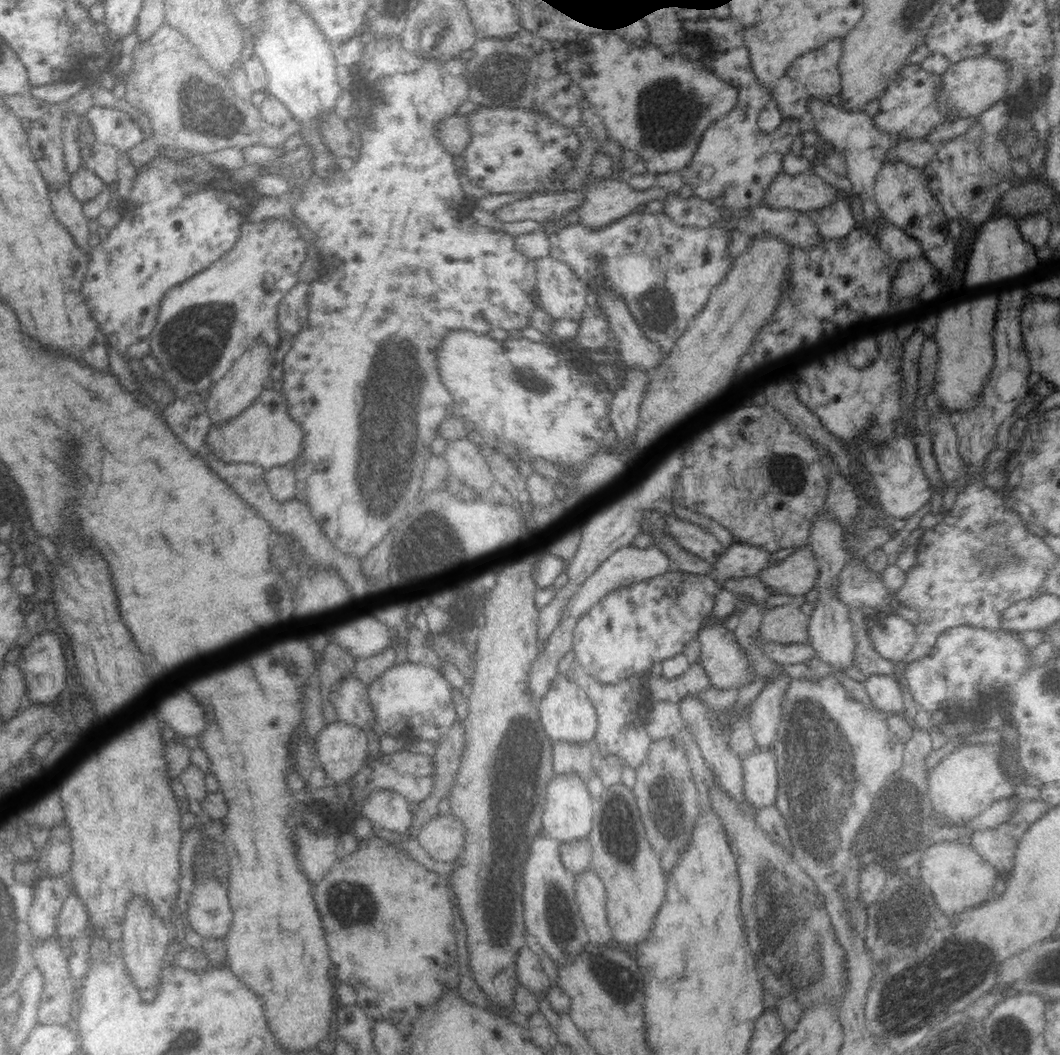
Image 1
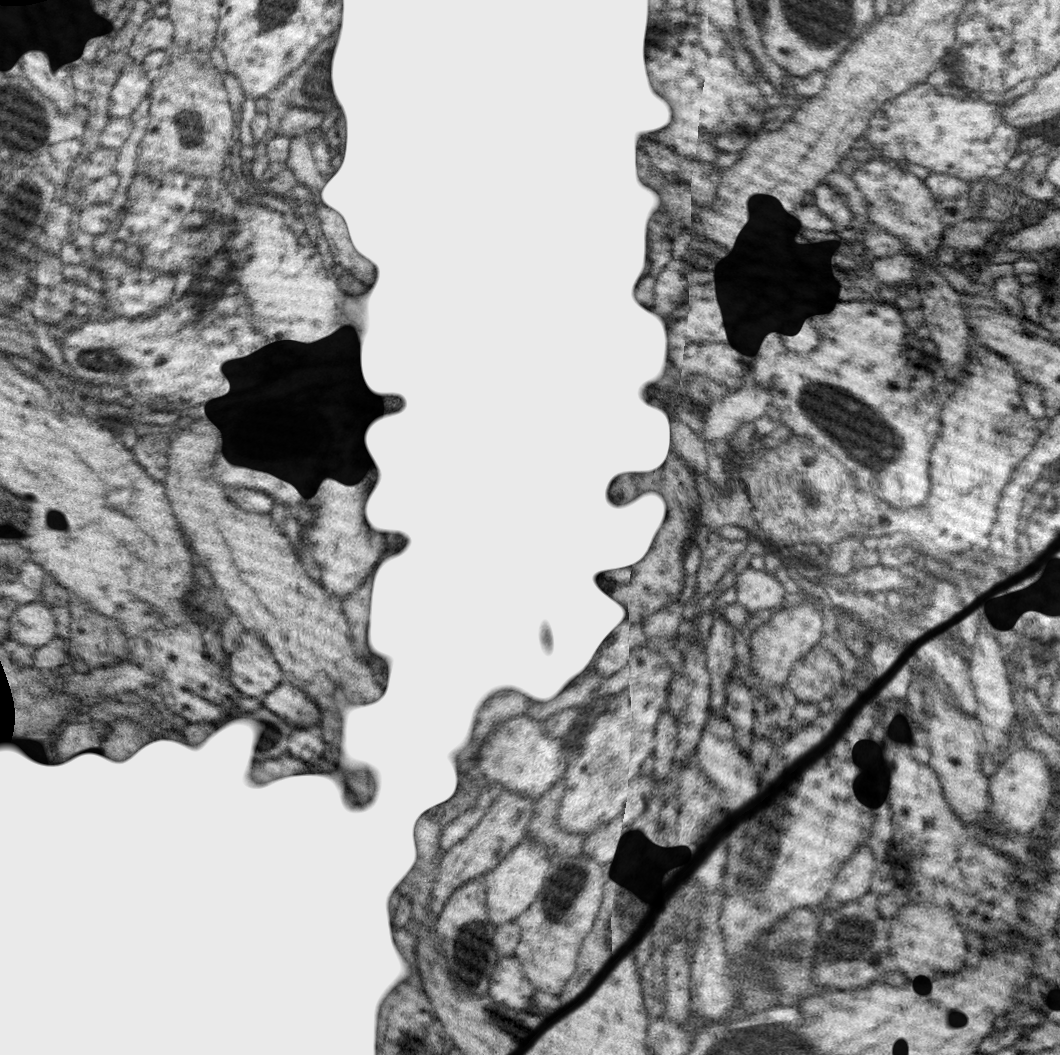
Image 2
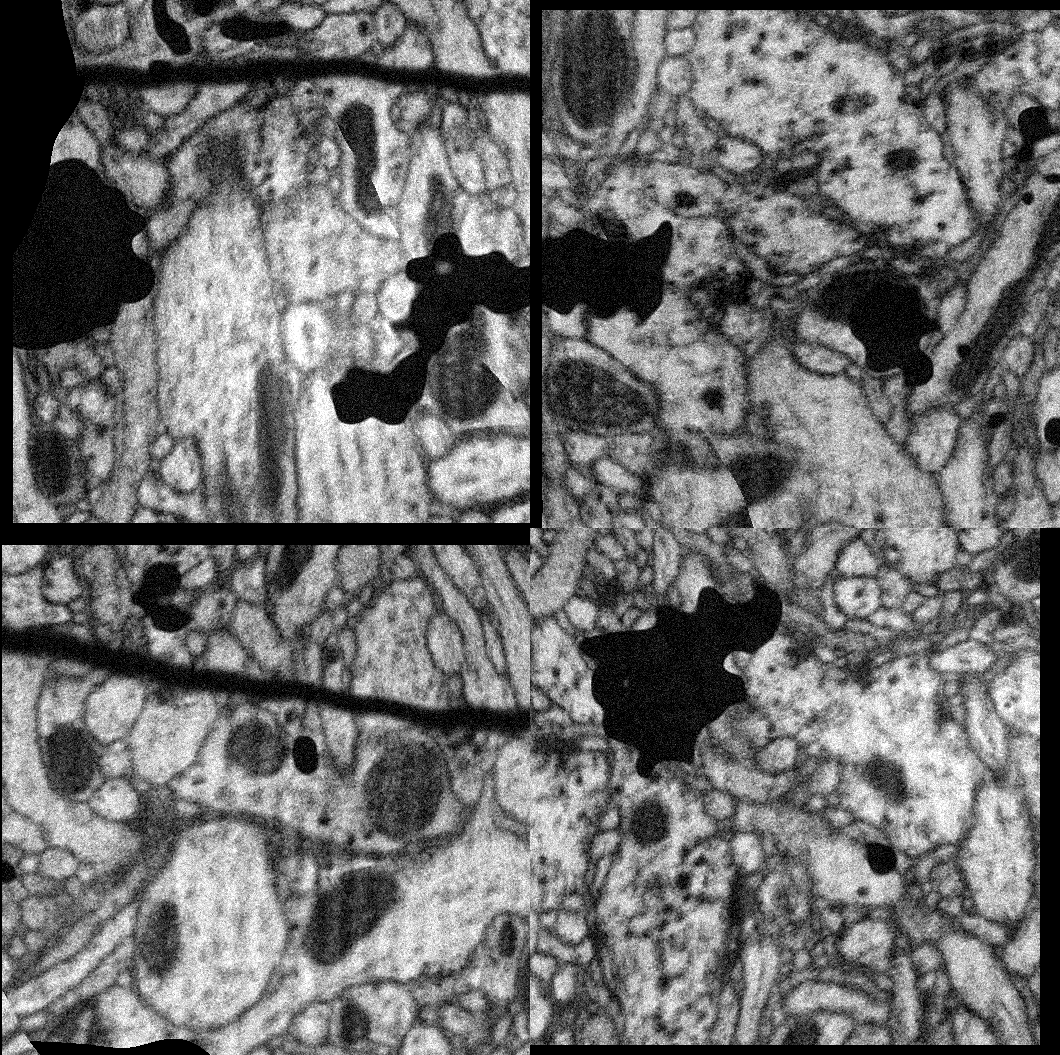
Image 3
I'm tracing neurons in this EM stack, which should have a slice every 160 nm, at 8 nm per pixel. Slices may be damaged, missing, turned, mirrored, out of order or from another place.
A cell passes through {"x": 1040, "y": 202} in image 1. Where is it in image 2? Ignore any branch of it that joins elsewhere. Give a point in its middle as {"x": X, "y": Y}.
{"x": 967, "y": 235}

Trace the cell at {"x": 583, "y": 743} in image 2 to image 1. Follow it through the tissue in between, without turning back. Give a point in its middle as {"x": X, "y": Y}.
{"x": 621, "y": 714}

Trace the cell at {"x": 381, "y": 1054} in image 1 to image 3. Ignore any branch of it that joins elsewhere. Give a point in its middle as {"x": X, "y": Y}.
{"x": 432, "y": 206}

